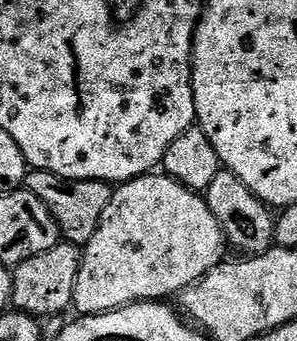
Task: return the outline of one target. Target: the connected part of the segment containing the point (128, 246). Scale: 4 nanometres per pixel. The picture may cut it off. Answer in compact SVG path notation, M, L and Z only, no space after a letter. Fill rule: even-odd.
M153 172L143 174L141 178L132 178L128 182L117 185L112 192L110 204L106 204L106 212L102 212L102 220L98 220L98 228L94 228L94 236L90 236L88 243L82 247L80 256L80 267L78 268L78 280L74 284L74 296L72 297L72 306L75 313L80 316L89 314L105 314L111 310L117 310L123 306L129 306L135 302L155 302L157 300L168 300L168 297L179 296L187 286L192 286L198 280L206 276L218 263L225 261L226 243L224 233L214 220L214 212L210 212L208 199L203 193L191 190L182 185L178 180L169 178L163 172Z

